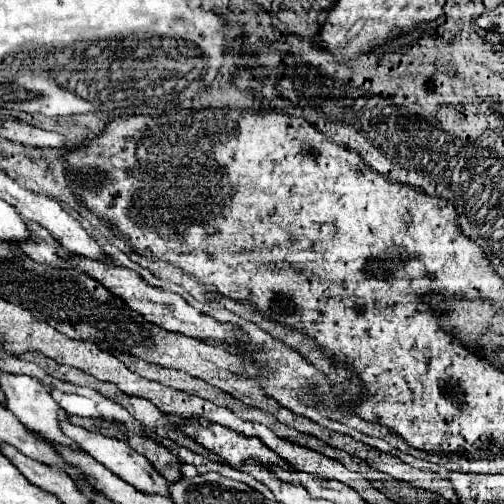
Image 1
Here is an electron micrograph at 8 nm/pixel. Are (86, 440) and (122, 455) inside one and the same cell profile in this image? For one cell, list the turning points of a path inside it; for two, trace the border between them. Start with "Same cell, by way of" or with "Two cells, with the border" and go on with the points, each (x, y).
Same cell, by way of (104, 451)

